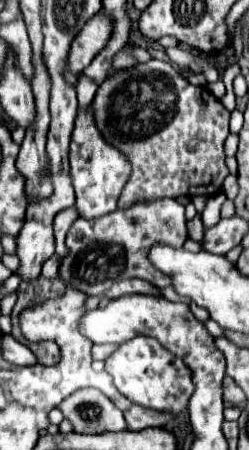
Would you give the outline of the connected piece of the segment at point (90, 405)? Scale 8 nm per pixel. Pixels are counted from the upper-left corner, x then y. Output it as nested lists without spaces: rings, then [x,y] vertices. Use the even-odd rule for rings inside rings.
[[[83,388],[65,398],[57,406],[63,416],[71,422],[73,432],[79,434],[103,434],[127,430],[123,412],[95,388]]]

